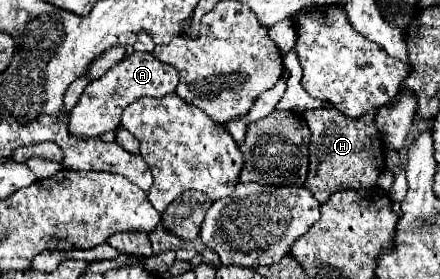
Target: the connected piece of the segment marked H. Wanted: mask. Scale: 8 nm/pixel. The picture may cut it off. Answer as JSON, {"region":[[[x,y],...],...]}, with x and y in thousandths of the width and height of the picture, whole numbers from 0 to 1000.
{"region":[[[757,380],[734,394],[698,394],[693,437],[707,466],[702,509],[702,616],[693,645],[693,674],[716,703],[725,731],[739,731],[752,695],[770,681],[820,681],[852,667],[861,624],[875,609],[875,559],[870,559],[870,495],[861,466],[848,452],[848,409],[825,416],[816,430],[798,430],[780,416]]]}

